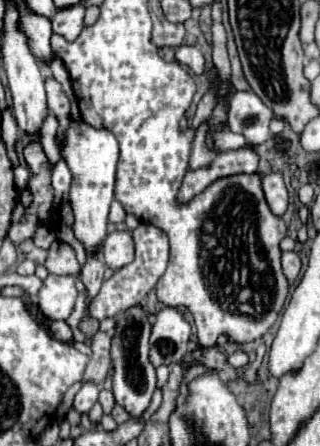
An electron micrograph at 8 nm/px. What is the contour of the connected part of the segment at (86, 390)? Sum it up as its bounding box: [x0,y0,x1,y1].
[73,382,99,414]

